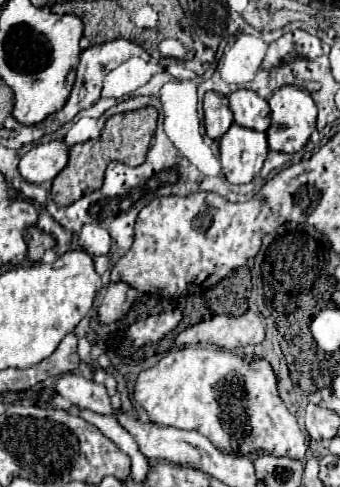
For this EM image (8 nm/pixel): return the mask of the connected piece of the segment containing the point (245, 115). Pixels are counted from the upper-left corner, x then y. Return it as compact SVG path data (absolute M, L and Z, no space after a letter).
M237 90L229 96L229 108L235 116L235 124L265 132L271 124L271 112L267 100L259 98L253 90Z

